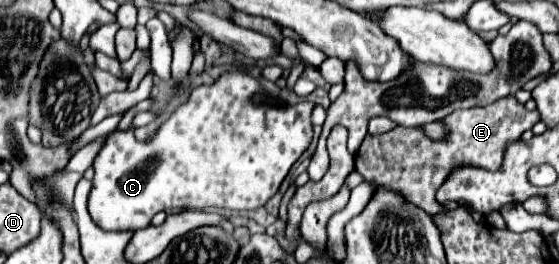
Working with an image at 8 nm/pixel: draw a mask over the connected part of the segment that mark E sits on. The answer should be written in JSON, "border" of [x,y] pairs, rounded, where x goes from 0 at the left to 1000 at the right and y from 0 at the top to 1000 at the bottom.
{"border":[[[900,367],[871,405],[821,413],[792,451],[807,496],[796,534],[771,534],[753,504],[753,489],[728,481],[707,481],[685,511],[657,511],[635,587],[635,640],[649,663],[649,686],[667,693],[671,723],[692,708],[721,739],[728,769],[778,814],[792,799],[778,761],[778,723],[814,625],[839,617],[882,648],[893,640],[903,549],[911,549],[911,534],[925,534],[928,511],[950,489],[964,451],[964,420],[943,420],[921,367]]]}

